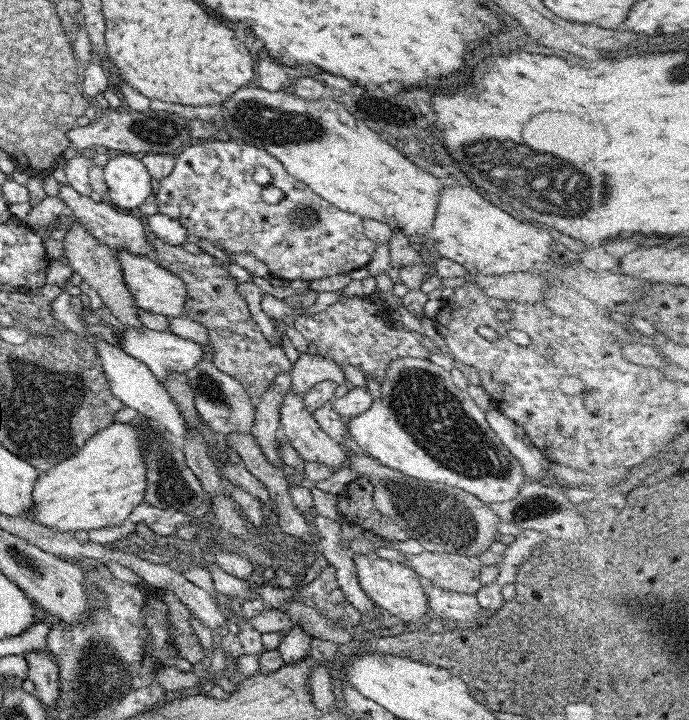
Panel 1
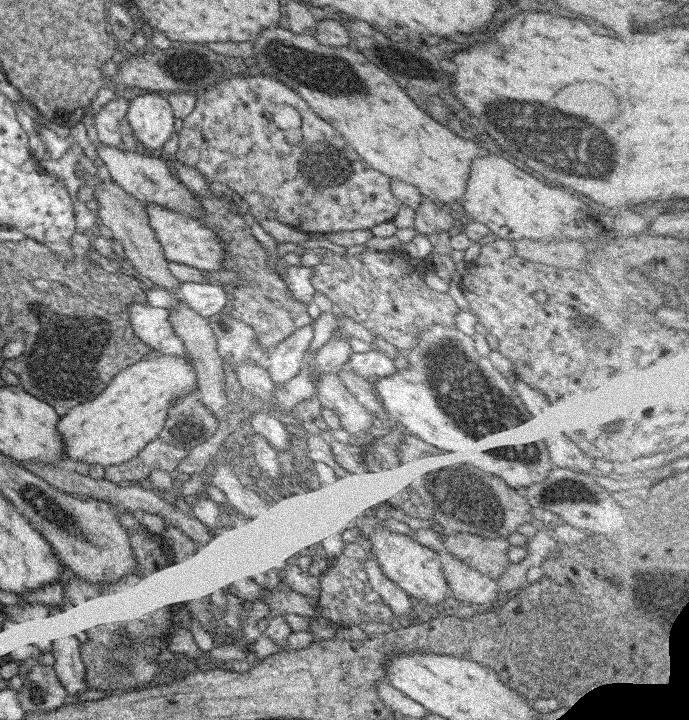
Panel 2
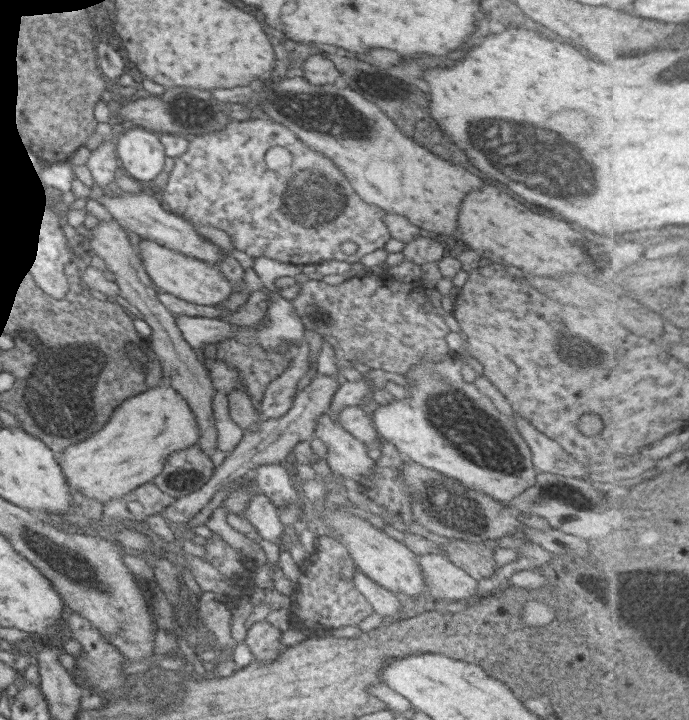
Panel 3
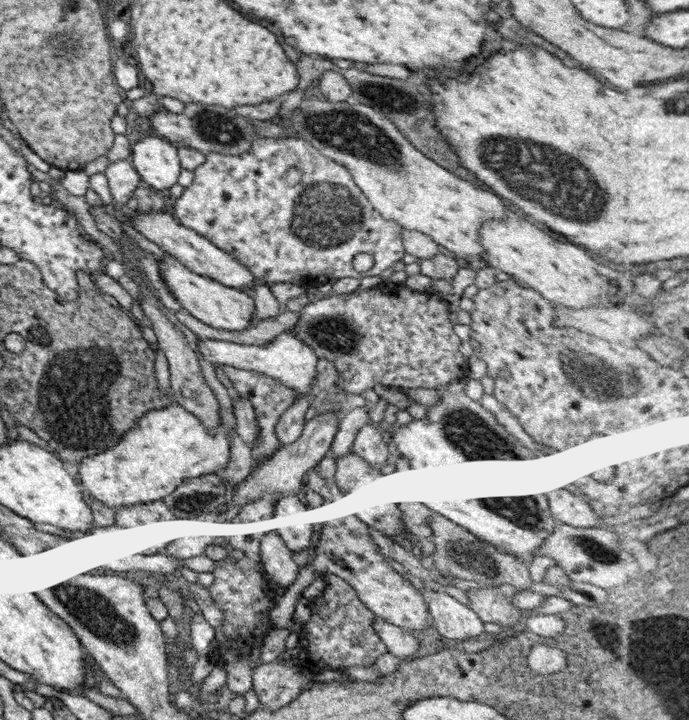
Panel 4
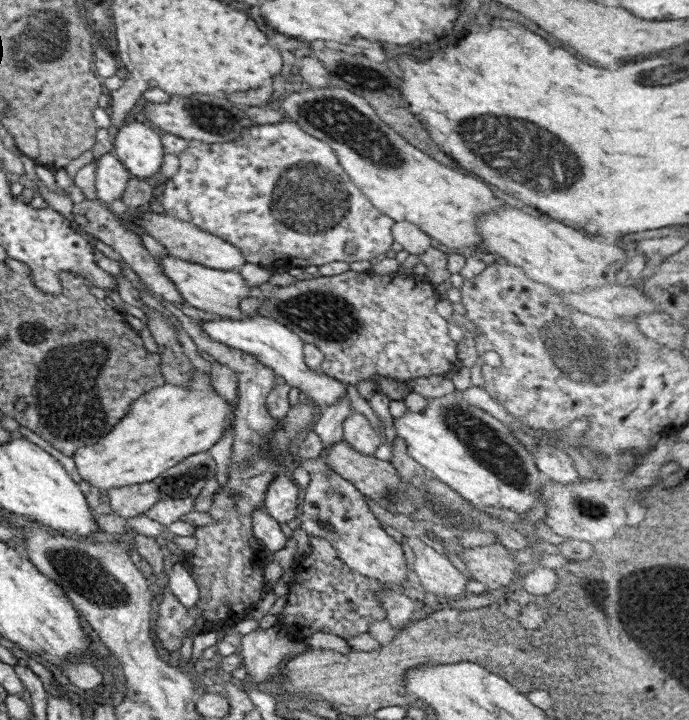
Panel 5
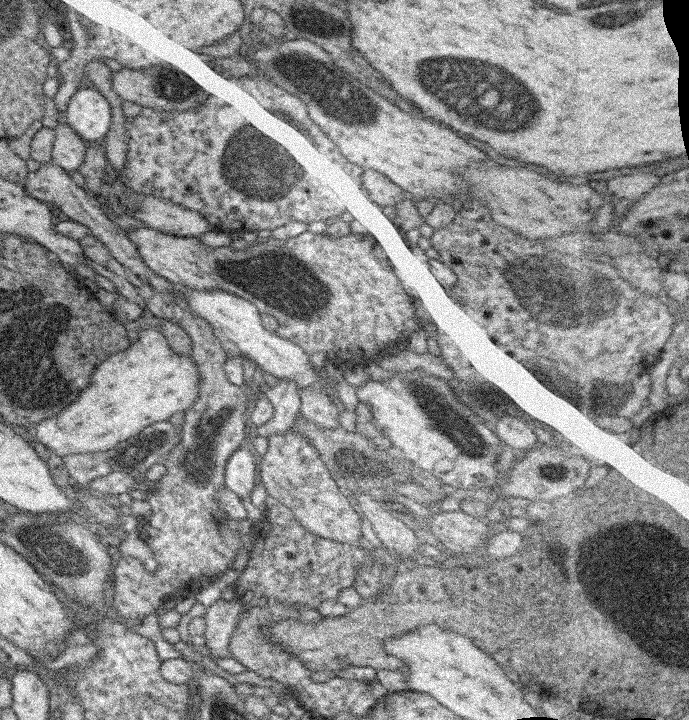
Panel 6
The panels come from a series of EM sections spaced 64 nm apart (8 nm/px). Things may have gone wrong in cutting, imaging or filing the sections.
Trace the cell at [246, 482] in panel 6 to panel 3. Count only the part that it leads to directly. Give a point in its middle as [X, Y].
[272, 480]

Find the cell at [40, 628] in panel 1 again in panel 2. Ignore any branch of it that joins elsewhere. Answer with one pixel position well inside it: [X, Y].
[54, 595]

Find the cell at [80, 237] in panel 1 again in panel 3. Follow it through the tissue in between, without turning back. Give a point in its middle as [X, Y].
[183, 372]

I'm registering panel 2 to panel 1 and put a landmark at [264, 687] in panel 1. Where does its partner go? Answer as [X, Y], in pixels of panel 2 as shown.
[286, 666]

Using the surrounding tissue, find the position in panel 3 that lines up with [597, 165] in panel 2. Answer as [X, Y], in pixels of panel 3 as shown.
[585, 189]

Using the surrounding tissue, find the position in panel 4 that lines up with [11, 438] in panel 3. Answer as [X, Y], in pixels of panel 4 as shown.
[21, 446]

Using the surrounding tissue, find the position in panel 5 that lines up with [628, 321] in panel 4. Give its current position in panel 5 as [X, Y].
[614, 294]

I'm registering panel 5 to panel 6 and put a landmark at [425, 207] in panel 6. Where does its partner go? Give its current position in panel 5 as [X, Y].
[459, 261]

